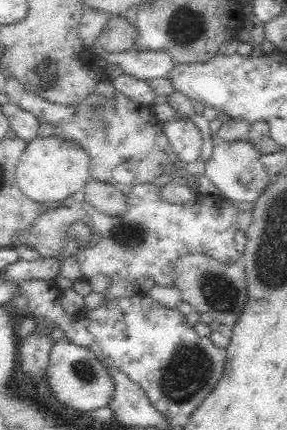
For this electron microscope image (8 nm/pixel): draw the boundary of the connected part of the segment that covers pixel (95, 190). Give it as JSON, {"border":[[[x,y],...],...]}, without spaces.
{"border":[[[90,177],[88,185],[82,189],[82,193],[86,195],[86,201],[104,215],[120,217],[120,215],[126,215],[126,211],[128,211],[126,191],[116,185],[108,185],[108,183],[102,183],[102,181],[96,181]]]}

